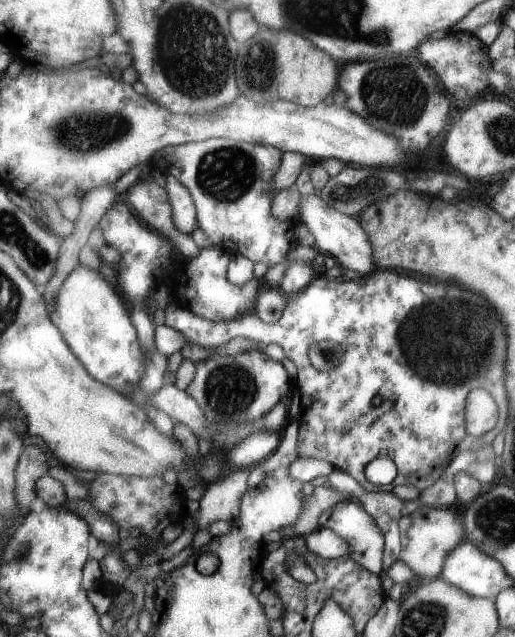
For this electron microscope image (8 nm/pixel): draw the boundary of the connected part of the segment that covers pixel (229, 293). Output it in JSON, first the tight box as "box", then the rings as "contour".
{"box":[175,246,262,322],"contour":[[[217,246],[201,248],[200,252],[187,262],[185,281],[181,281],[181,284],[175,283],[175,302],[214,322],[231,321],[245,312],[253,311],[262,282],[255,277],[242,284],[230,282],[227,273],[231,255]]]}

